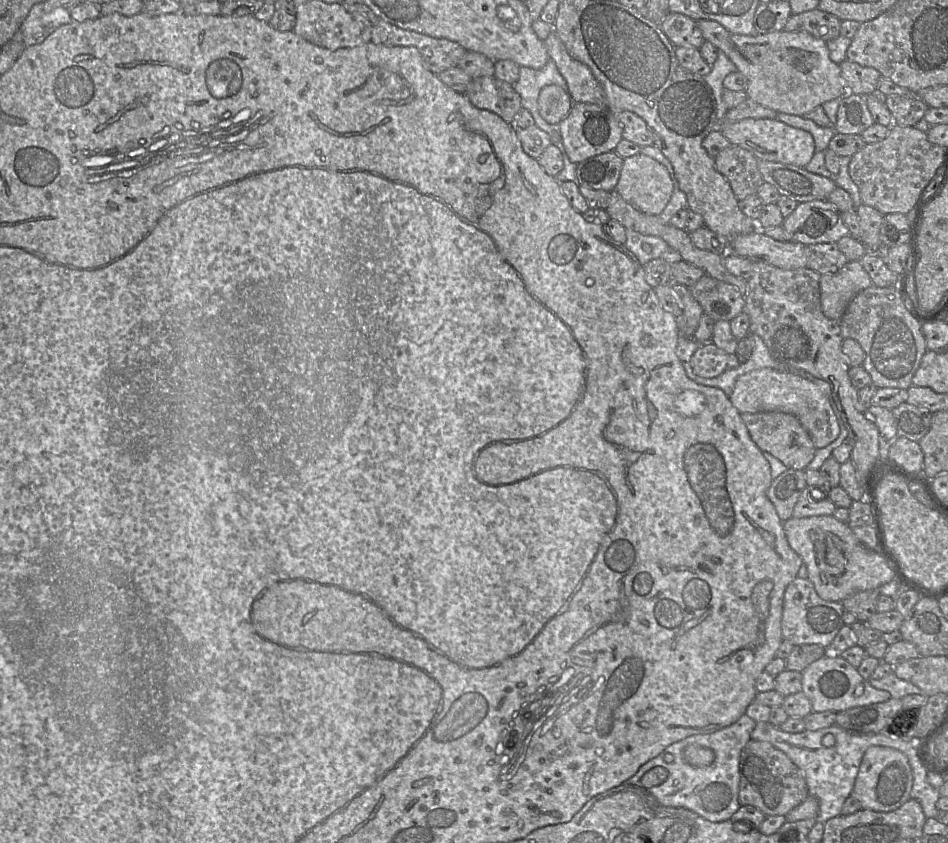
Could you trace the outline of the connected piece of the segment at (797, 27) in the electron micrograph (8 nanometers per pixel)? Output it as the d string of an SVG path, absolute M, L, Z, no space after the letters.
M818 8L799 14L792 14L784 31L808 32L816 38L828 42L840 36L841 20Z

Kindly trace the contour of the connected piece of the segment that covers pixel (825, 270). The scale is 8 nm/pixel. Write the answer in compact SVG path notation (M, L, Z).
M836 243L810 244L807 248L807 266L821 275L834 273L842 268L848 259Z

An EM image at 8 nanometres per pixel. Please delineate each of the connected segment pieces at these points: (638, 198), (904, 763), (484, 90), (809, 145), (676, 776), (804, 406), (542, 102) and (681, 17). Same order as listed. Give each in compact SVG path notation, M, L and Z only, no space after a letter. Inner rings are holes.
M636 154L625 158L615 192L634 209L659 216L673 194L674 184L658 161Z
M870 746L862 758L852 794L864 809L891 812L912 798L912 786L912 769L908 758L902 752L884 746Z
M494 76L473 79L464 94L473 106L497 115L511 126L522 110L520 95L513 86Z
M745 118L732 124L724 125L720 132L731 144L751 152L758 160L805 167L816 152L814 138L809 132L792 127L776 119Z
M744 714L733 724L713 733L688 736L678 742L671 744L664 750L661 755L641 765L637 773L632 776L626 783L635 784L649 769L654 767L663 767L668 772L667 779L661 785L644 789L647 793L650 794L651 797L654 798L655 801L666 807L688 809L711 822L728 821L741 806L738 800L740 780L740 756L746 744L752 739L751 733L756 724L757 722L755 720ZM693 745L698 745L713 750L713 752L715 753L714 762L706 767L695 767L687 763L684 758L684 751L687 747Z
M761 368L739 376L729 399L740 413L783 412L795 416L807 430L817 449L833 442L840 433L838 420L830 398L806 372Z
M557 85L545 86L539 93L539 114L548 124L558 125L569 114L573 104L568 92Z
M667 12L660 22L660 27L675 47L699 49L705 42L696 22L684 14Z

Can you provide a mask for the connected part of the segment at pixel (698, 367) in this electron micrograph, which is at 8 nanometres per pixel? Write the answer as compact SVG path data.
M699 343L691 358L691 367L703 378L714 378L728 369L728 353L714 343Z

